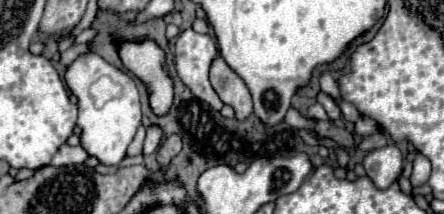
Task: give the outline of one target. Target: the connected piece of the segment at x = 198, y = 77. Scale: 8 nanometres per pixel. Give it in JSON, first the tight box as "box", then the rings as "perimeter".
{"box":[175,31,224,109],"perimeter":[[[183,31],[175,43],[175,69],[179,79],[189,87],[197,99],[205,101],[211,109],[221,109],[224,103],[216,94],[209,80],[209,67],[217,55],[217,47],[209,35]]]}

